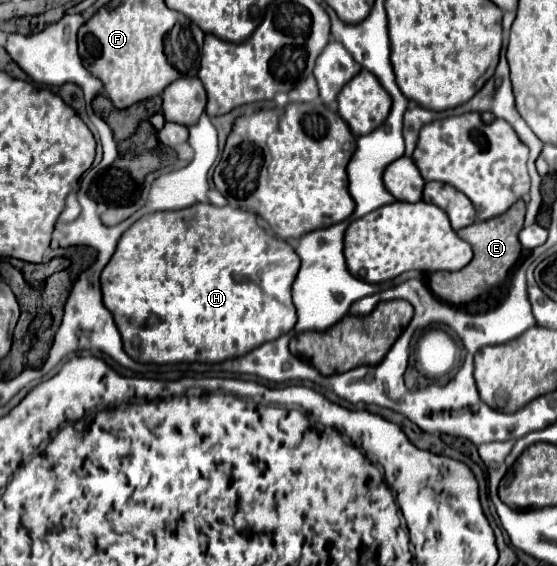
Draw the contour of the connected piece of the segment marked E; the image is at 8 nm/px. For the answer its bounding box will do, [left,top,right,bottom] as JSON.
[428,200,526,306]

